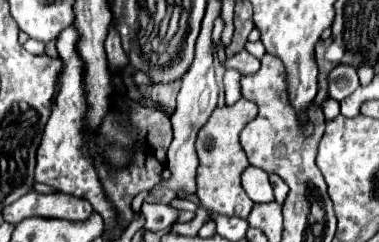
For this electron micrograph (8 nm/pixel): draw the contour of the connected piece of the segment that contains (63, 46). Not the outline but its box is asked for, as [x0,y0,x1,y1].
[34,26,116,226]

